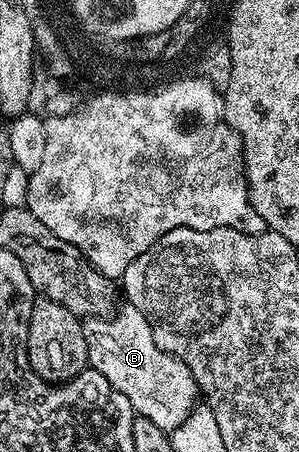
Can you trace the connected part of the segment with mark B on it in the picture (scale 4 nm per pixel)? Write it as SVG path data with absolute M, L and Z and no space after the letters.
M123 305L110 317L88 318L83 323L83 332L87 342L87 361L90 370L101 373L101 377L105 377L105 381L109 381L109 385L113 385L117 393L125 396L136 416L153 421L153 425L170 433L177 430L191 416L192 411L196 410L195 398L198 400L201 392L195 383L193 373L189 373L189 369L180 359L159 348L157 341L153 341L153 329L149 321L145 321L145 317L137 308Z

